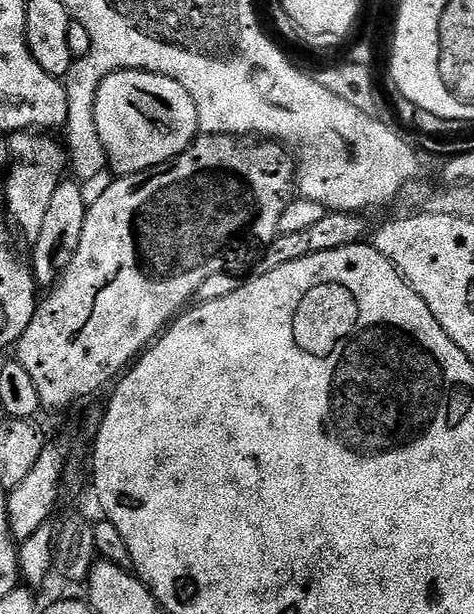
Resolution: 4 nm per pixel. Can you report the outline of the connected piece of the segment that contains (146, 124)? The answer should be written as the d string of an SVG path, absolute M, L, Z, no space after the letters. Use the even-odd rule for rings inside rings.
M114 71L97 89L95 124L116 176L136 175L171 162L201 131L193 97L175 79L152 71Z

